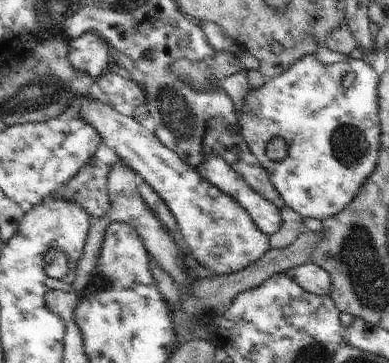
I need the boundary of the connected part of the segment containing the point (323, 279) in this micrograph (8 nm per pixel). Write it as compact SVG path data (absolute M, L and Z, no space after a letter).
M313 262L285 271L289 279L293 279L301 289L317 295L330 295L332 279L330 273Z

